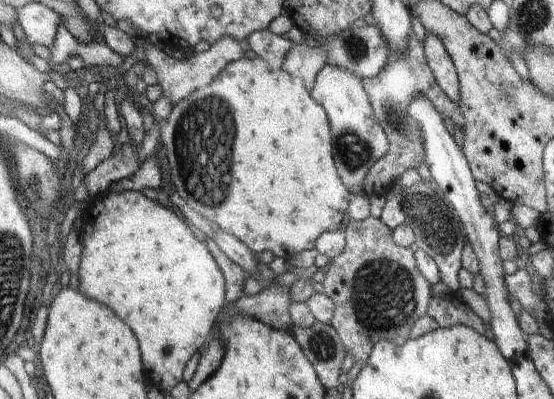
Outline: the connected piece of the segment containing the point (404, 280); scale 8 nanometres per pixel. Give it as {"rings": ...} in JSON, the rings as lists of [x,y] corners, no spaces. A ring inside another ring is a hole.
{"rings":[[[371,215],[363,221],[351,219],[345,230],[345,249],[324,269],[325,278],[321,283],[324,287],[323,295],[326,295],[334,306],[329,324],[337,332],[345,352],[351,353],[353,362],[360,362],[361,366],[367,364],[373,346],[378,344],[379,340],[387,340],[397,347],[405,344],[413,324],[421,316],[427,315],[434,295],[431,284],[417,269],[413,250],[395,244],[392,235],[391,229]]]}

